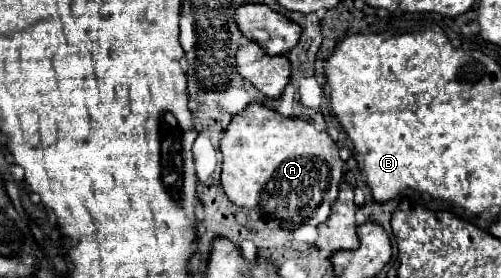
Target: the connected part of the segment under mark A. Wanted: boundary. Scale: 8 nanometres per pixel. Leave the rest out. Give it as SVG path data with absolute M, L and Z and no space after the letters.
M257 102L249 104L227 126L221 138L221 154L221 186L233 204L253 208L265 220L283 220L293 226L317 226L329 218L345 162L331 136L319 132L311 122L285 118Z

